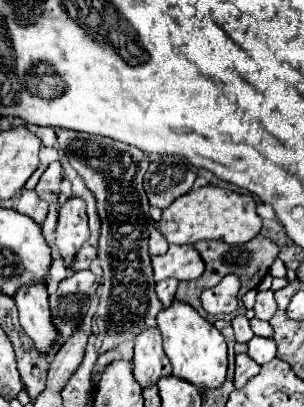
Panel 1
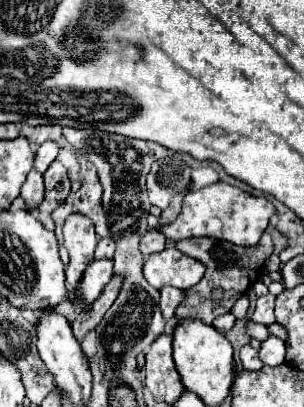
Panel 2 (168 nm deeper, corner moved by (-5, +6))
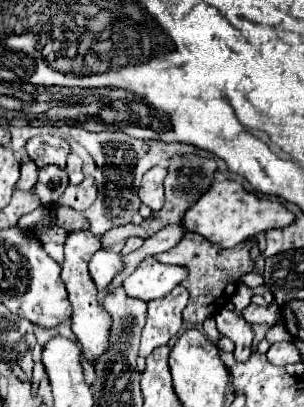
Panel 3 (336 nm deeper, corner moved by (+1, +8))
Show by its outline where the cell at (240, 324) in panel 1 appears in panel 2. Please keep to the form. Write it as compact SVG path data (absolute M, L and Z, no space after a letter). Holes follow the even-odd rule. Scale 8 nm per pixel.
M249 322L247 324L247 332L249 332L249 336L251 338L255 338L255 340L267 340L267 336L271 336L271 332L267 330L267 326L261 326L261 324L255 324L255 322Z

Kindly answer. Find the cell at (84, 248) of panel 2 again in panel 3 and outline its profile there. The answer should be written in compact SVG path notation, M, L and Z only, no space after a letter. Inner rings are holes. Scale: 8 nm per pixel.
M73 230L67 234L65 240L65 260L63 260L63 270L61 270L61 280L67 286L67 294L69 294L69 302L73 308L71 314L71 322L73 322L73 332L77 336L77 342L81 344L83 356L87 360L97 360L107 348L107 338L109 338L109 326L111 326L111 316L103 310L101 306L101 298L99 298L99 290L95 288L89 270L87 270L87 262L91 260L91 256L101 248L101 242L97 236L91 234L91 230Z

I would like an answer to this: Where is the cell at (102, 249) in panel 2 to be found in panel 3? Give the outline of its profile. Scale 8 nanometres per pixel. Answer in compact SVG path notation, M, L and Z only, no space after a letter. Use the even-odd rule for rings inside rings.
M197 152L197 154L187 154L187 156L175 156L171 160L171 166L169 166L169 174L165 178L165 204L159 212L153 212L147 220L143 220L143 224L135 226L135 224L127 224L127 226L121 226L121 228L115 228L115 230L109 230L101 236L101 248L113 248L115 244L119 244L119 240L123 242L125 238L129 236L143 236L143 238L149 238L153 234L157 234L161 228L165 228L167 224L177 224L181 222L181 216L183 212L187 210L187 206L191 202L195 202L211 184L213 184L213 174L217 170L217 164L213 160L211 154L207 152Z

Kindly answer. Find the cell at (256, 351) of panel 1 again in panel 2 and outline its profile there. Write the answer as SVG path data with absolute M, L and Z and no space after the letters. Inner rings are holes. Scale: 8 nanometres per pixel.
M271 336L267 338L263 344L261 344L261 350L259 350L259 358L263 360L263 364L267 366L279 366L279 364L285 364L285 344Z

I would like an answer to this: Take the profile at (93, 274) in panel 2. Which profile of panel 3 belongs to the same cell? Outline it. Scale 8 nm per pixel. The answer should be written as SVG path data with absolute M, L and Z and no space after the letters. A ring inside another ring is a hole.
M99 250L89 260L89 274L97 286L97 290L105 290L113 276L123 268L121 256L111 250Z

